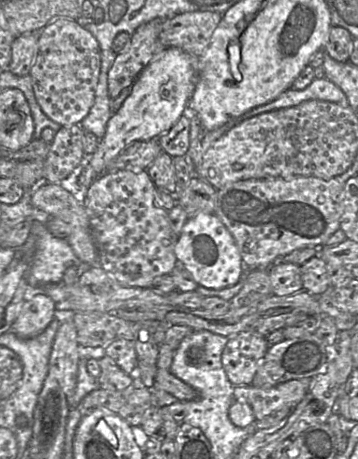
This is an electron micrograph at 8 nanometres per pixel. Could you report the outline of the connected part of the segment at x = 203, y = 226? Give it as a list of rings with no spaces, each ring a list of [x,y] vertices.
[[[215,213],[191,216],[182,229],[174,252],[179,264],[191,273],[196,283],[208,289],[234,286],[243,272],[244,263],[235,239]]]

